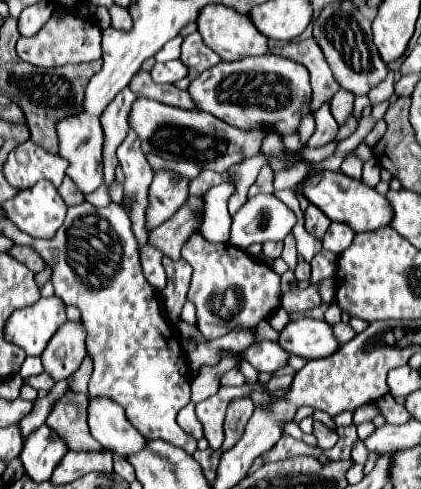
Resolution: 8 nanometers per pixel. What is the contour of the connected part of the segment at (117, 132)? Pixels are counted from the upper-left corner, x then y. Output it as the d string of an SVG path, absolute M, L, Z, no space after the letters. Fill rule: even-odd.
M125 88L123 92L117 94L117 98L109 104L109 108L101 116L101 126L105 132L105 146L103 146L103 160L105 160L105 184L109 184L115 178L115 168L119 166L117 160L117 148L119 144L127 138L129 124L127 124L127 114L137 96Z

